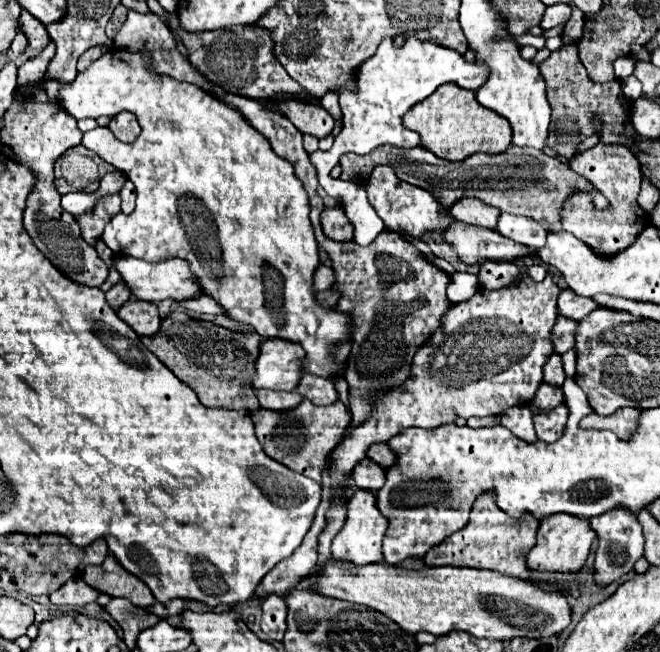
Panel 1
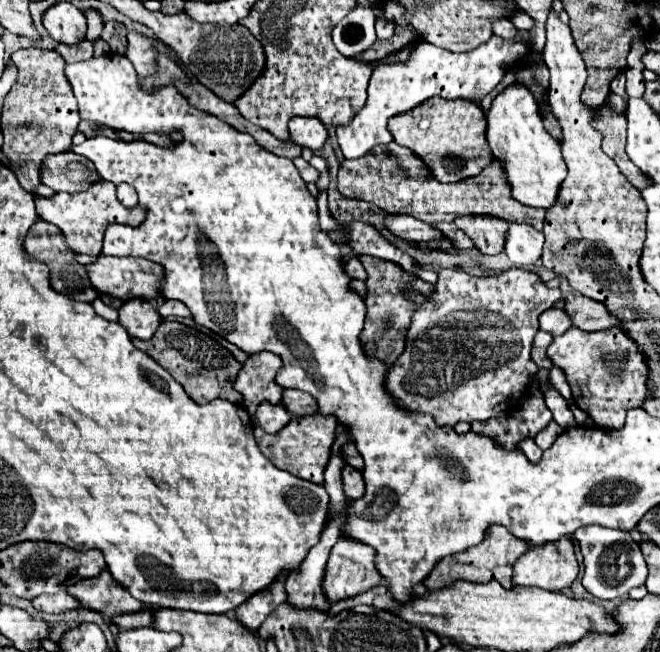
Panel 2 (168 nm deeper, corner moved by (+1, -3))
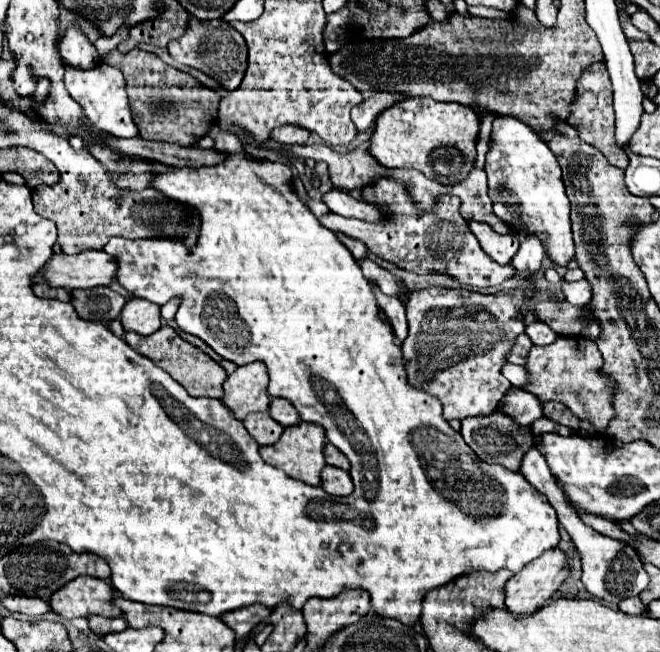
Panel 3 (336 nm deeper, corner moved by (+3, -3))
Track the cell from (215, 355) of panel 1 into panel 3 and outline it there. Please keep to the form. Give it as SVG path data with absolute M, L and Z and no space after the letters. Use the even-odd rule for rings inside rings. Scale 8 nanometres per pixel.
M162 326L160 330L156 330L154 334L150 336L140 336L140 334L134 334L134 332L128 332L126 334L126 342L138 350L142 356L150 358L156 366L160 366L162 370L166 370L176 382L180 382L186 392L190 396L208 396L208 398L222 398L224 390L222 390L222 384L226 380L226 370L216 362L212 360L208 354L204 354L200 348L196 348L194 344L190 342L184 342L174 328L170 326Z

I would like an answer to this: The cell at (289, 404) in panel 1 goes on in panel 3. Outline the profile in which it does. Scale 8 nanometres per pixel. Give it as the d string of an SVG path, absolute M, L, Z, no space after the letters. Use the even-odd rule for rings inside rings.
M266 412L250 414L250 416L244 420L244 426L246 426L246 430L250 432L250 436L252 436L260 446L276 444L278 438L280 438L280 434L284 432L284 426L282 426L282 424L276 424L276 420L272 420L272 416L266 414Z

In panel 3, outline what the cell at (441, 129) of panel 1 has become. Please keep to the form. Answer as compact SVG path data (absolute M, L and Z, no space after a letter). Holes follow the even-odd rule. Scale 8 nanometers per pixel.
M428 96L406 98L382 112L372 132L372 156L386 168L414 168L438 184L460 184L476 164L480 120L474 108L436 102Z

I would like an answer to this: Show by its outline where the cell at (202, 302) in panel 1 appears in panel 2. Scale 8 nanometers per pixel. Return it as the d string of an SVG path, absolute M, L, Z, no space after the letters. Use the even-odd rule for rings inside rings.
M166 300L160 308L158 308L162 318L168 316L190 316L190 310L186 308L186 304L182 304L180 300Z

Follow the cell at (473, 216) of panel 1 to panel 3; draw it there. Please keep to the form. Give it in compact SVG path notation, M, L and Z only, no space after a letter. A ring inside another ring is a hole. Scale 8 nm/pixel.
M470 220L468 222L472 234L478 238L482 250L498 264L510 264L512 256L518 250L518 238L516 236L502 236L498 232L494 232L494 228L488 228L488 224L484 222L476 222Z

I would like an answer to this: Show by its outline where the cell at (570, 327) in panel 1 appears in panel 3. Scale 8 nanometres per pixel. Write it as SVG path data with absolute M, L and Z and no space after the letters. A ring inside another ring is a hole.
M526 334L518 336L518 338L516 338L514 348L512 348L512 350L510 350L510 354L508 354L508 360L510 360L512 364L524 364L524 360L526 360L526 356L528 356L530 348L532 348L532 340L528 340L528 336L526 336Z

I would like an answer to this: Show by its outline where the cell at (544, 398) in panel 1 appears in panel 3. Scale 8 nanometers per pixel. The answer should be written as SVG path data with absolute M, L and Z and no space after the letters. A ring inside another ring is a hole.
M496 410L490 416L478 416L478 418L466 418L464 420L464 440L468 442L468 446L478 454L480 460L488 462L488 464L504 464L504 468L508 470L518 470L520 468L520 460L524 456L524 452L528 450L524 444L532 444L532 428L530 426L520 426L516 424L508 414Z

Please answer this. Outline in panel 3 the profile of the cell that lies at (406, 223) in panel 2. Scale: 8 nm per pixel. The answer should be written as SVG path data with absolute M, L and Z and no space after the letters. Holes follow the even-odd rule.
M330 190L324 198L324 204L338 216L344 218L358 218L358 220L384 220L384 216L380 216L380 212L376 212L374 204L364 204L356 198L352 198L350 194L346 194L344 190Z

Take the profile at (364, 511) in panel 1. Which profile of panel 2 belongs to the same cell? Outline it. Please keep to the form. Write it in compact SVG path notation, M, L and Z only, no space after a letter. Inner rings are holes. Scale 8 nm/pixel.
M340 538L336 542L336 546L332 548L328 564L326 564L326 572L324 572L324 580L322 580L324 596L330 602L338 602L338 600L346 600L346 598L354 598L358 594L364 594L366 590L378 586L380 582L382 582L382 576L374 568L374 550L370 546L354 544L352 540Z

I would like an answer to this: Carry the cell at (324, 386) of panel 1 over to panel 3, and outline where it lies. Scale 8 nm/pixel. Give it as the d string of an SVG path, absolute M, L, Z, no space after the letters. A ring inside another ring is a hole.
M272 398L270 402L270 416L280 422L282 426L292 426L300 422L300 414L296 414L296 408L290 400L282 400L282 398Z

